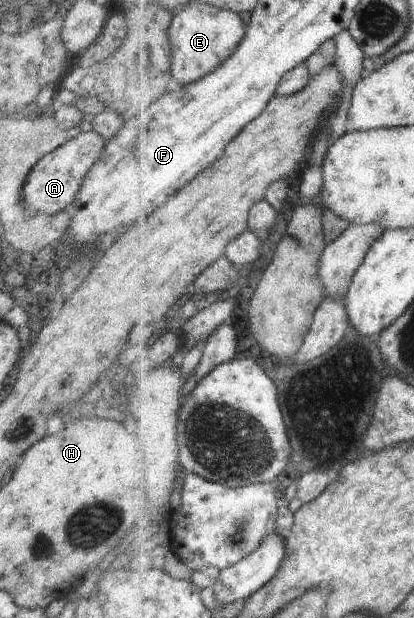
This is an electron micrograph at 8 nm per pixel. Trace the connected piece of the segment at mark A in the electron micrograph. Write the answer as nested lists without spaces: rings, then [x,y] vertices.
[[[94,131],[80,132],[76,137],[68,140],[64,145],[42,156],[24,181],[22,205],[26,213],[53,216],[69,208],[81,190],[82,179],[86,177],[88,169],[99,161],[100,155],[106,147],[106,139],[102,139]]]

